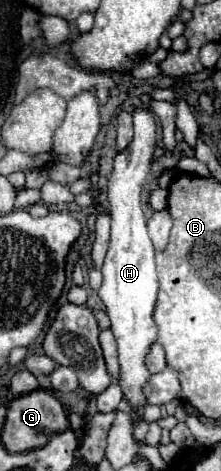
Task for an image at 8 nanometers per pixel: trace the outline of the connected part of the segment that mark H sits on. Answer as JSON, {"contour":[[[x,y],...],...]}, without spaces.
{"contour":[[[137,109],[133,113],[133,127],[135,127],[135,137],[133,143],[123,151],[117,153],[113,173],[109,179],[109,207],[111,207],[111,241],[109,241],[109,251],[105,255],[103,263],[103,285],[99,289],[99,297],[105,305],[105,311],[111,319],[111,331],[117,339],[119,347],[119,385],[123,389],[125,401],[131,405],[131,419],[133,423],[137,419],[143,419],[143,411],[147,407],[147,397],[145,397],[145,385],[151,379],[151,373],[145,365],[147,353],[151,351],[151,345],[157,341],[157,323],[153,319],[155,311],[155,301],[157,301],[157,271],[155,271],[155,249],[147,233],[147,221],[141,211],[141,185],[149,173],[151,167],[151,157],[155,151],[155,119],[149,111]]]}

